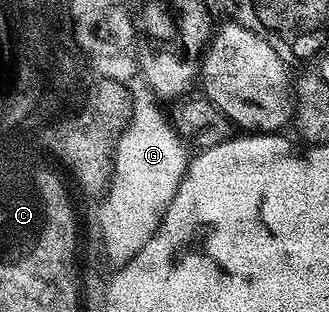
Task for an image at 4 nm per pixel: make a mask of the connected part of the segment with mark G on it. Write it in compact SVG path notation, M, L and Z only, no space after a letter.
M141 79L131 80L129 87L132 115L114 149L114 174L110 177L110 182L114 184L114 196L105 212L102 212L107 245L115 261L126 260L146 241L162 209L168 211L184 179L186 166L192 160L187 142L179 137L167 114L166 117L162 114L162 109L158 106L161 105L160 98Z

